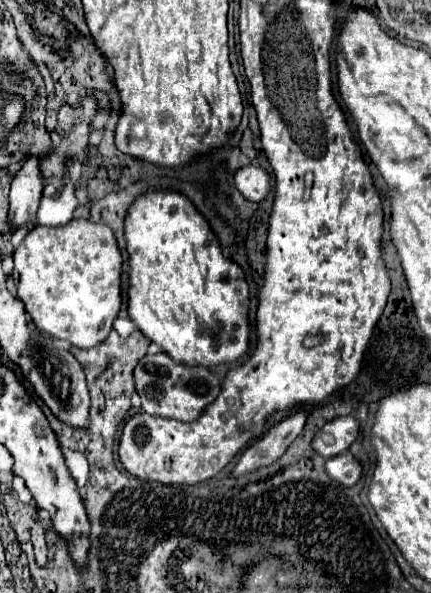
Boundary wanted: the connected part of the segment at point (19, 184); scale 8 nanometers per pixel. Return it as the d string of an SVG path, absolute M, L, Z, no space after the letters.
M30 156L26 164L16 172L10 188L10 224L14 228L26 226L34 220L34 214L38 210L40 198L42 198L42 172L38 164L38 156Z

